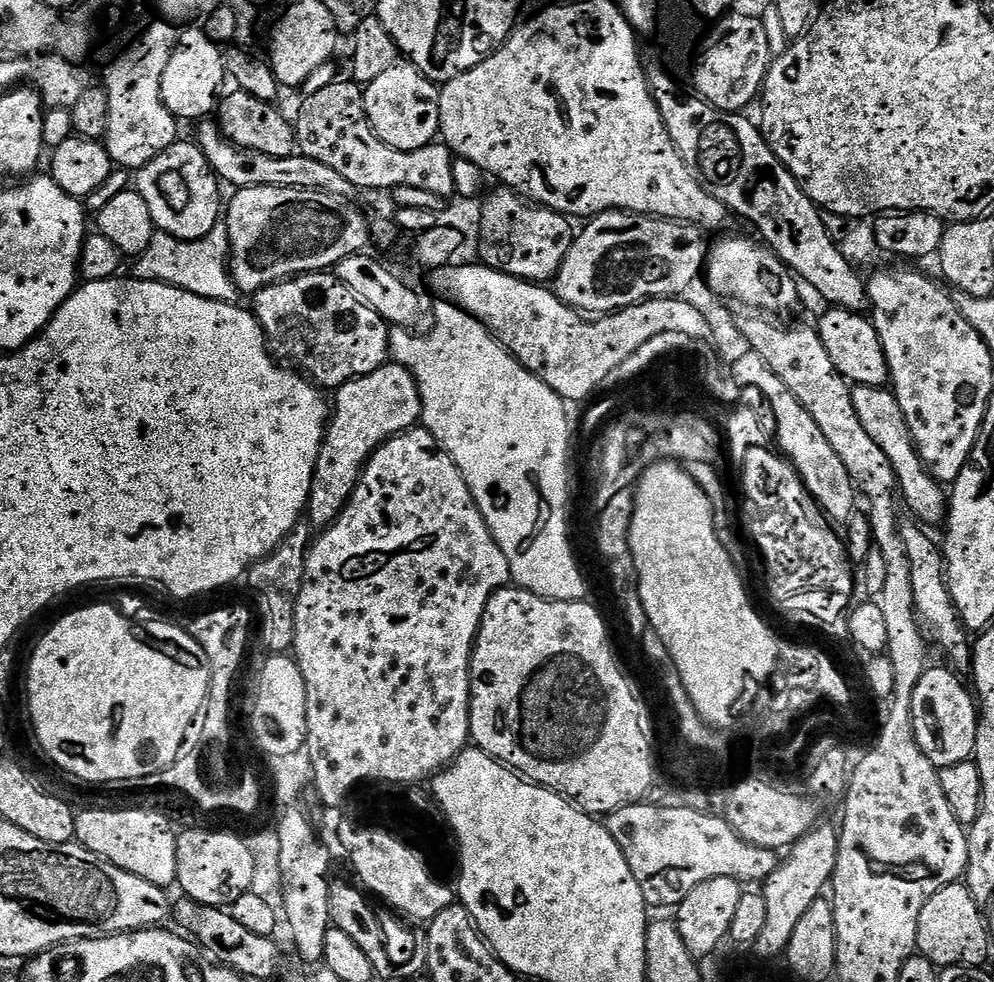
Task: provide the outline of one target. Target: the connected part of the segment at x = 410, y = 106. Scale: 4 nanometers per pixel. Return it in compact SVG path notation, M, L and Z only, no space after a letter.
M401 62L390 66L386 74L378 74L371 84L367 85L364 94L364 110L372 128L384 141L398 150L418 150L422 146L433 143L440 136L440 94L441 89L437 81L431 80L428 75L411 62Z

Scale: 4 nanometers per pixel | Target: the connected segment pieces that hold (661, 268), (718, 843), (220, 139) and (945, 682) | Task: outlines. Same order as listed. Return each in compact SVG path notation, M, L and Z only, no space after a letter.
M613 210L593 216L585 224L588 225L581 232L579 229L570 246L570 254L566 254L566 262L554 278L556 297L581 313L607 314L642 300L655 300L662 296L679 297L699 276L701 279L705 271L710 244L704 241L704 232L700 229L703 227L699 223L661 220L658 216Z
M649 802L627 804L609 813L604 825L632 867L645 904L654 910L679 907L694 886L710 878L730 877L741 884L761 883L780 861L777 852L745 842L725 817L686 807L664 807Z
M204 120L199 123L197 143L204 152L208 163L213 168L217 177L234 185L234 188L253 188L254 186L272 185L279 188L300 188L312 191L328 192L332 196L350 198L355 195L356 189L353 184L346 181L338 170L325 166L317 159L312 159L303 154L290 156L266 155L260 151L250 150L232 141L222 133L217 121Z
M928 666L924 669L913 692L912 704L913 730L918 746L938 769L954 766L954 762L973 759L978 723L978 704L969 685L967 688L951 667L945 667Z

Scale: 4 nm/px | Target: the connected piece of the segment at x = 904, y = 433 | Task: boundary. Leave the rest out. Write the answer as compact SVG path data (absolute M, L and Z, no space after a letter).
M866 384L855 385L852 389L852 401L854 410L858 410L858 422L866 426L866 434L878 442L878 446L885 451L890 458L890 464L894 466L898 492L908 503L908 508L917 521L936 520L945 515L946 512L946 492L939 480L936 480L928 472L922 462L922 458L916 444L912 440L912 435L908 429L906 418L902 414L902 406L898 406L895 392L887 387L871 388Z

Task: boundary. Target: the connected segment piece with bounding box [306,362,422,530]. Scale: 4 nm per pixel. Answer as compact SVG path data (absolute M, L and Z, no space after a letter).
M389 362L381 366L378 370L374 370L370 374L360 376L356 380L351 380L342 385L342 387L335 389L334 396L336 396L336 404L334 400L334 407L330 412L330 419L328 421L328 431L324 433L324 441L322 442L322 450L318 454L318 462L314 466L314 478L310 482L310 494L308 495L308 507L306 509L306 519L313 529L323 530L329 528L331 524L337 520L342 514L342 510L350 502L350 498L354 494L354 490L358 486L358 482L364 473L364 467L368 464L368 459L378 451L388 440L392 440L396 436L401 436L408 429L417 427L422 420L422 398L420 397L420 388L416 385L416 380L412 376L412 371L404 367L402 364Z

